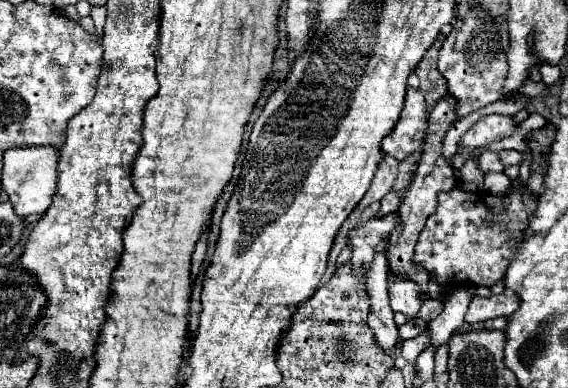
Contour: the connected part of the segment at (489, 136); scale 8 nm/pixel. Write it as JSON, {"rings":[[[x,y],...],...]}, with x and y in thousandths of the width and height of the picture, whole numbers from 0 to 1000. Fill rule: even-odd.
{"rings":[[[859,296],[845,307],[824,343],[813,353],[810,379],[835,384],[835,379],[852,379],[873,363],[884,363],[898,353],[912,332],[912,317],[898,296]]]}

